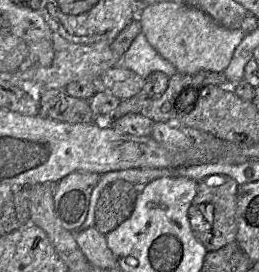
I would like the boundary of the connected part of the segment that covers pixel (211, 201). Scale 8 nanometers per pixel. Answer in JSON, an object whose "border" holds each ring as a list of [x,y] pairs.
{"border":[[[226,175],[210,176],[198,181],[197,192],[188,209],[188,219],[195,237],[207,252],[213,252],[236,241],[237,193],[239,184]]]}

